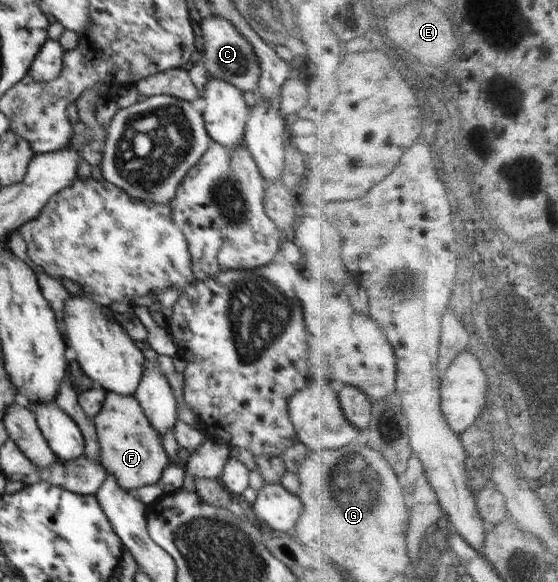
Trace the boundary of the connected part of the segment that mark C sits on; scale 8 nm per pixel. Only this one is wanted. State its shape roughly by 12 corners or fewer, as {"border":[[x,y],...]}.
{"border":[[223,17],[201,21],[209,77],[248,95],[261,73],[254,46]]}

